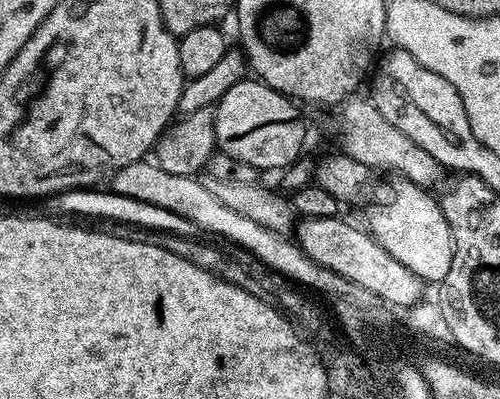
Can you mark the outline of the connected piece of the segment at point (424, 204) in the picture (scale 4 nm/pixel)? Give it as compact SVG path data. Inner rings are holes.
M408 181L398 184L386 203L370 209L367 230L391 257L395 257L395 261L399 261L399 265L407 265L407 269L426 284L440 284L441 279L447 277L447 269L451 269L453 231L447 225L447 217L443 217L440 202L434 196L432 199L426 188Z

